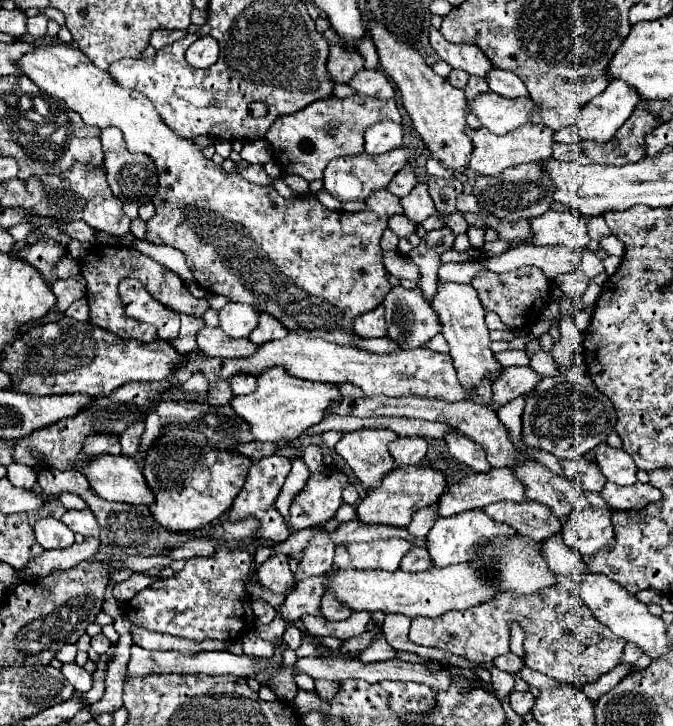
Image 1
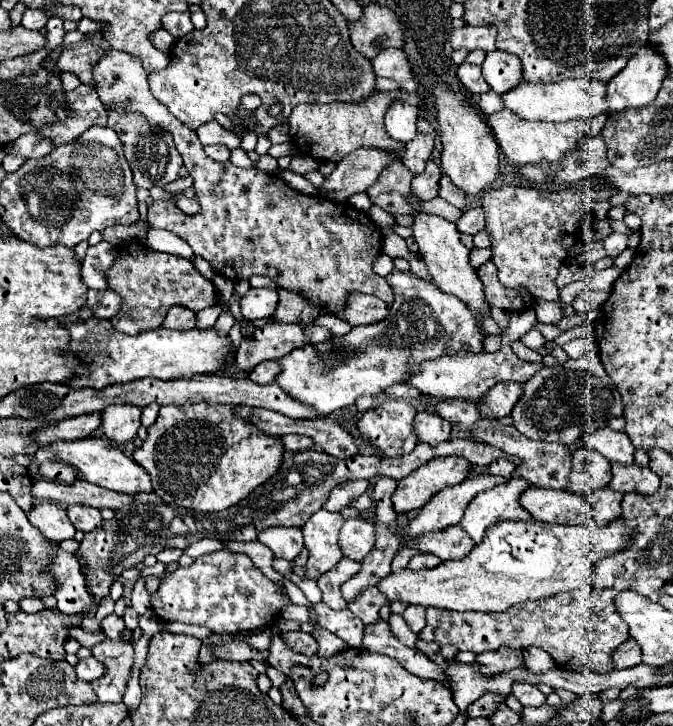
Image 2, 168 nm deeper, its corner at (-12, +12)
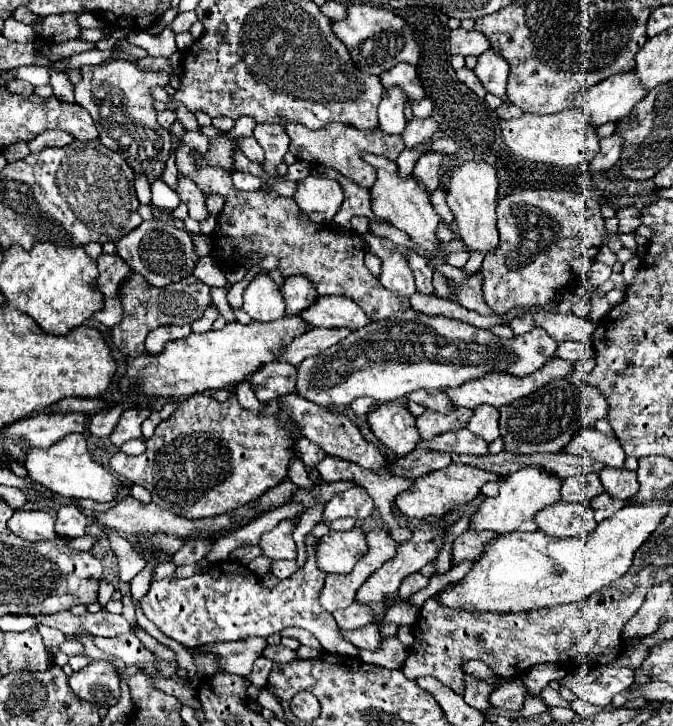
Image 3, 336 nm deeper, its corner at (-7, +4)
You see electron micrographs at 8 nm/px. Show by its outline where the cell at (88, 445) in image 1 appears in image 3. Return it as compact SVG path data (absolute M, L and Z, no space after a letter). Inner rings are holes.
M147 406L127 408L127 410L121 414L121 418L119 418L115 430L113 430L111 436L109 436L111 444L113 444L115 448L119 448L123 442L127 442L127 440L131 440L131 438L141 438L141 424L143 424L143 420L145 420L149 414L151 414L151 408L147 408Z

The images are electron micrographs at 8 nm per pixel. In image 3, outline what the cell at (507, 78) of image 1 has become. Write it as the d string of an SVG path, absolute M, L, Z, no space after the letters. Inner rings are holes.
M489 50L483 56L479 56L475 74L477 74L477 78L481 80L481 84L485 86L485 90L489 94L495 94L499 98L505 96L505 86L507 86L507 76L509 76L509 64L499 54L495 54L493 50Z

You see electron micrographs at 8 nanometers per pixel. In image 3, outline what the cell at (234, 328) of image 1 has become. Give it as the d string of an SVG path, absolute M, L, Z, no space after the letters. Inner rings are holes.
M267 274L255 276L243 292L243 310L251 320L271 322L283 318L283 294L279 286Z

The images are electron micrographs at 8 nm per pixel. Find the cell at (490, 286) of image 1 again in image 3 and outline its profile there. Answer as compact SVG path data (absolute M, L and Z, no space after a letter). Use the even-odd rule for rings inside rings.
M475 272L465 284L461 286L455 286L451 282L451 286L455 288L457 292L457 298L455 302L465 306L465 308L471 308L479 314L493 314L493 310L487 306L487 302L483 300L483 274L481 272Z

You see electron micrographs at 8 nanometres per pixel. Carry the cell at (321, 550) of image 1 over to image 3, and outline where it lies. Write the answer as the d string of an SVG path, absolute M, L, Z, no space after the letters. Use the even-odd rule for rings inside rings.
M309 532L305 536L305 564L291 578L281 580L273 590L263 588L247 566L241 568L241 564L237 562L219 562L213 564L211 570L195 574L191 578L165 578L159 582L153 580L149 592L141 600L141 610L151 622L157 624L157 628L165 636L177 640L187 648L205 646L209 642L245 640L253 636L267 638L289 626L297 626L309 630L319 640L323 650L355 658L359 654L359 648L355 648L343 636L333 614L319 606L317 596L323 588L325 572L317 566L317 546L319 538Z

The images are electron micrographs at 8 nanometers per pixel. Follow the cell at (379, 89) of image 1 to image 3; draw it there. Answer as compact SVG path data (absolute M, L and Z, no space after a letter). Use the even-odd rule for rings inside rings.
M397 64L391 70L385 70L379 74L379 80L385 88L399 88L407 94L409 100L421 100L425 98L423 86L419 84L419 78L415 76L415 66L411 64Z

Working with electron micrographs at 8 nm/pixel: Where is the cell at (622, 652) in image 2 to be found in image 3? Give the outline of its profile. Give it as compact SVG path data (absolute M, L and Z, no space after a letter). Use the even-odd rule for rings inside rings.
M597 666L587 674L579 672L573 676L565 676L559 680L561 686L573 690L581 700L597 704L605 708L611 698L623 690L627 690L635 682L635 672L629 666Z

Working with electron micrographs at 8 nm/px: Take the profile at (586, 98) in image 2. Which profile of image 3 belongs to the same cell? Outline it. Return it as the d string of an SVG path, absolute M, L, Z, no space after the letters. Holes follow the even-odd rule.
M627 72L609 76L593 88L577 92L573 96L573 106L579 110L589 110L591 122L595 126L603 126L627 116L627 112L631 112L631 108L643 100L645 94L647 92L639 84L637 76L633 72Z

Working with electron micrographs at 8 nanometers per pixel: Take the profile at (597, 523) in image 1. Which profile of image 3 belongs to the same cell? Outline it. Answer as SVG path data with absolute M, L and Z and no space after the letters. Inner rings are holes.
M603 492L601 496L597 496L597 498L591 500L591 508L593 508L593 514L595 514L595 520L597 520L597 522L613 516L613 514L619 512L623 506L625 506L623 500L611 498L607 492Z

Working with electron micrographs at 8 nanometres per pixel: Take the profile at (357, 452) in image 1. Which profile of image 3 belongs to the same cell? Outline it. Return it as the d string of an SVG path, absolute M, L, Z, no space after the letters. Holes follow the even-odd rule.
M387 402L369 412L367 424L381 444L393 454L405 456L419 444L419 432L415 428L415 416L407 412L403 402Z

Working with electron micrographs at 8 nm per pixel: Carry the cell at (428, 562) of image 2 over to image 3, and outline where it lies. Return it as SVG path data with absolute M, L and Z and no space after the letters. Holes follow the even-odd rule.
M415 572L411 576L407 576L403 582L401 582L401 588L399 588L399 598L401 600L407 600L411 594L419 592L421 588L425 588L429 584L429 578L423 576L421 572Z

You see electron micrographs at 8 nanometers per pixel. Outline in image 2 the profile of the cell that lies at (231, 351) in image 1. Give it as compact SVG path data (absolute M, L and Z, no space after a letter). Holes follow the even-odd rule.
M268 324L264 328L256 328L252 338L242 338L234 358L234 372L250 374L256 364L278 360L306 344L308 336L304 336L304 326L300 324Z

